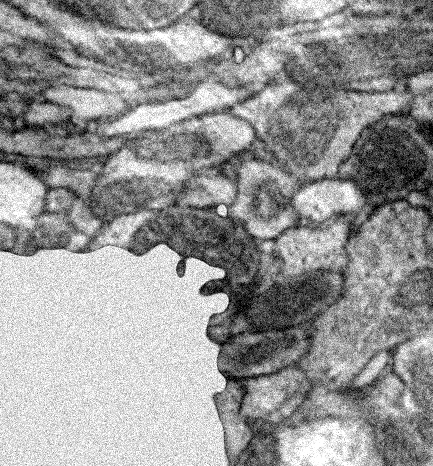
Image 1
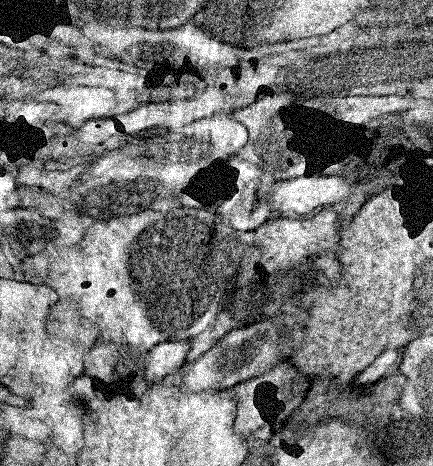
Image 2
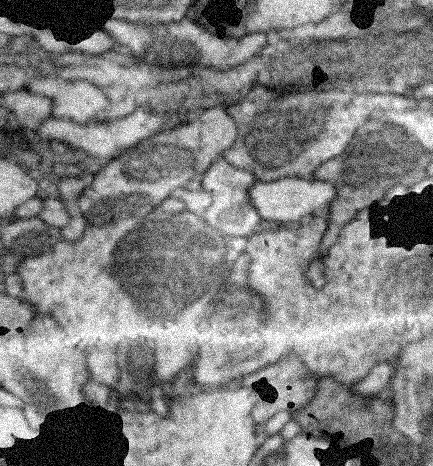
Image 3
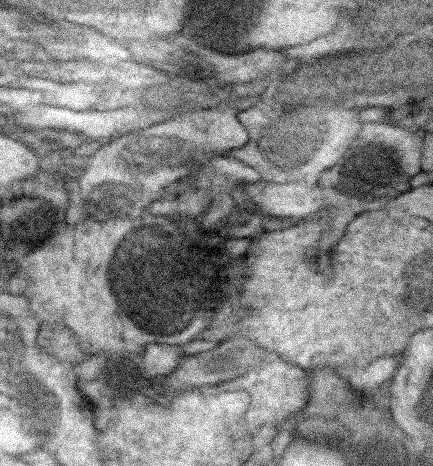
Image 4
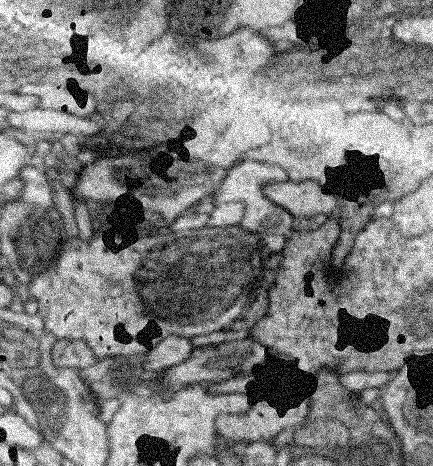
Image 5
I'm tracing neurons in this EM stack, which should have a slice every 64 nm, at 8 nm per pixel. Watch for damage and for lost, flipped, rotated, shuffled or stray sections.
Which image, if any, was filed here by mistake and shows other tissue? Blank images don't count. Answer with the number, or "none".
none

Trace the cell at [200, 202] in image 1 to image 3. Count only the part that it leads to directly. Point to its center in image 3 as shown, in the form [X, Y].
[170, 205]

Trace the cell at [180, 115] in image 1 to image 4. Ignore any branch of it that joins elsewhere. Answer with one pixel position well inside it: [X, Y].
[97, 126]

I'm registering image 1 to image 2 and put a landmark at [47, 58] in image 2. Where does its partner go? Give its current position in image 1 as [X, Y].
[27, 58]

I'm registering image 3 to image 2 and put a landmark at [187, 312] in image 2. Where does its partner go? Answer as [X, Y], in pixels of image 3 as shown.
[177, 293]

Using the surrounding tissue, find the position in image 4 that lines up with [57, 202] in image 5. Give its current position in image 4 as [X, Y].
[54, 195]

